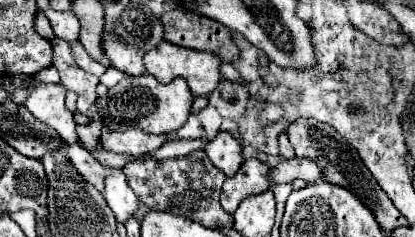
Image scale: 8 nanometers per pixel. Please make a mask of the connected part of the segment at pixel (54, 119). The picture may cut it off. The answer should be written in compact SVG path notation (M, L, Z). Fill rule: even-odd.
M31 82L29 84L31 94L25 100L25 108L41 122L51 126L59 132L59 136L71 146L81 144L79 136L71 126L77 126L73 120L73 114L65 106L65 90L59 84L43 84L43 82Z

